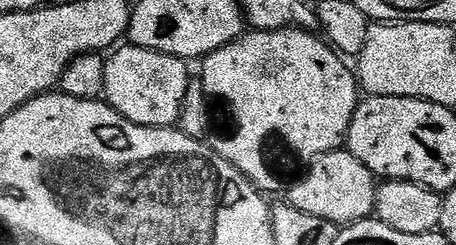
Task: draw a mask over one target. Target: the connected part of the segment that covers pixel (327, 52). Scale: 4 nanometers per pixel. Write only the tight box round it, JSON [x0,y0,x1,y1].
[198,28,362,194]

